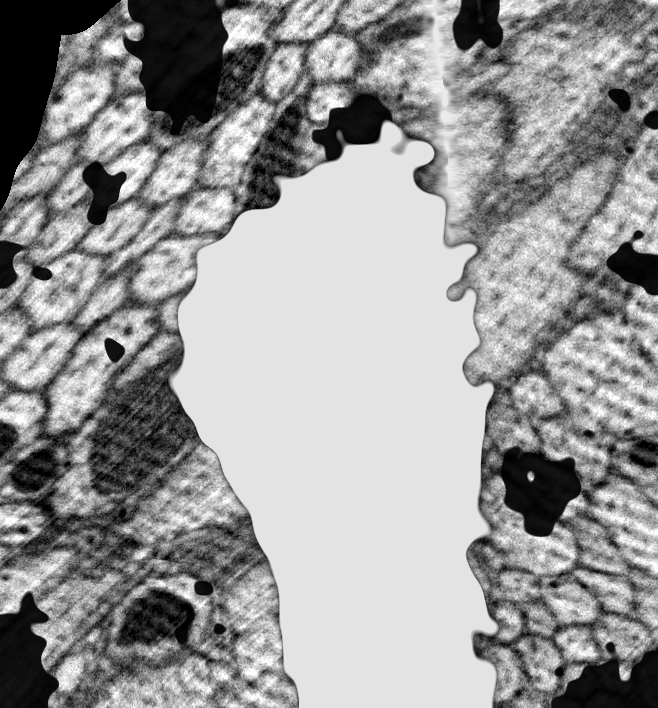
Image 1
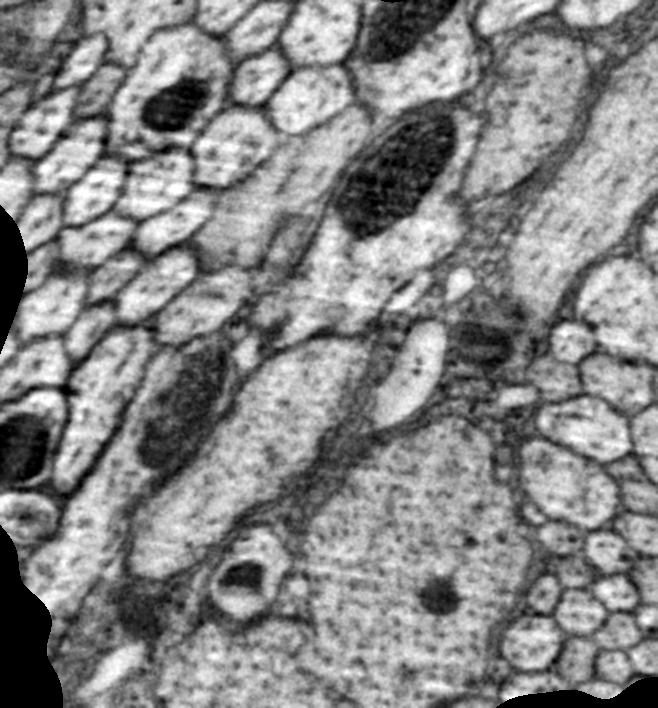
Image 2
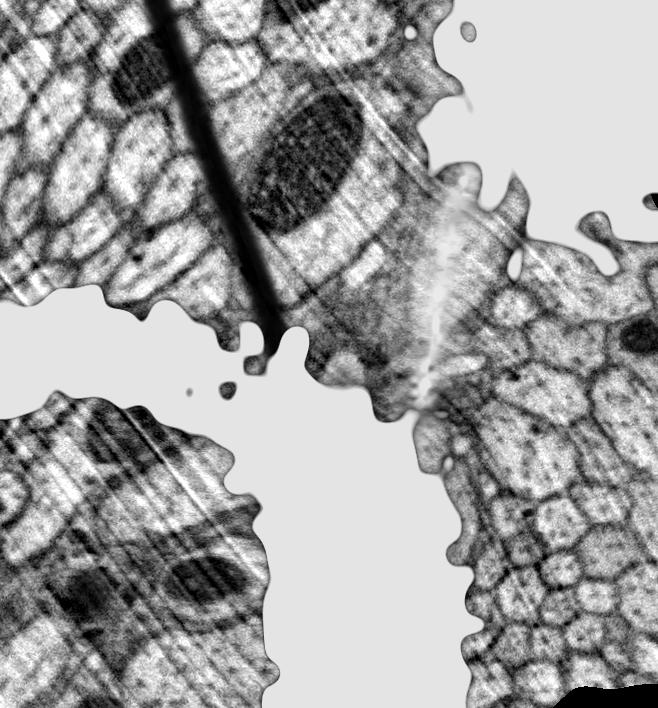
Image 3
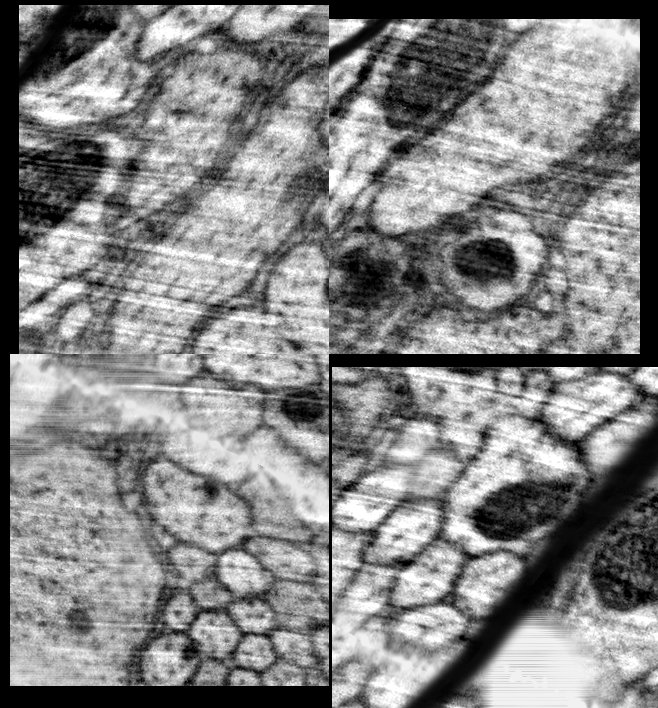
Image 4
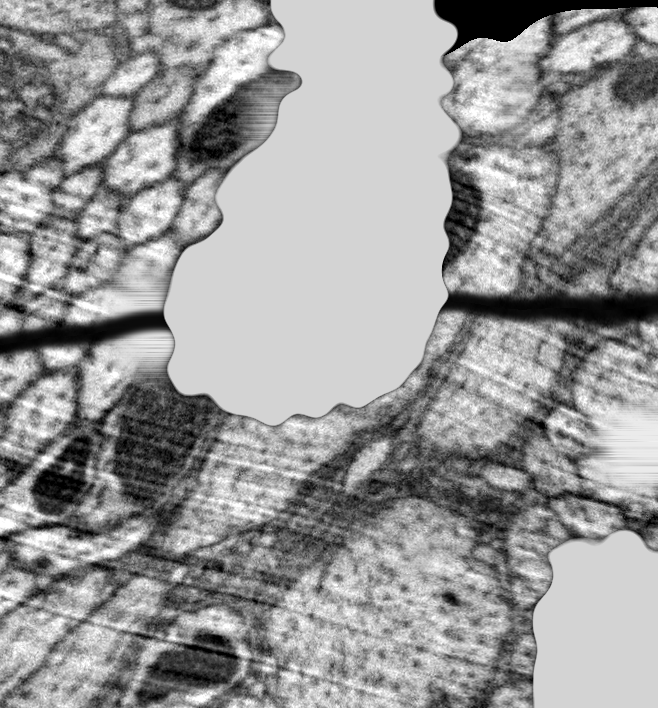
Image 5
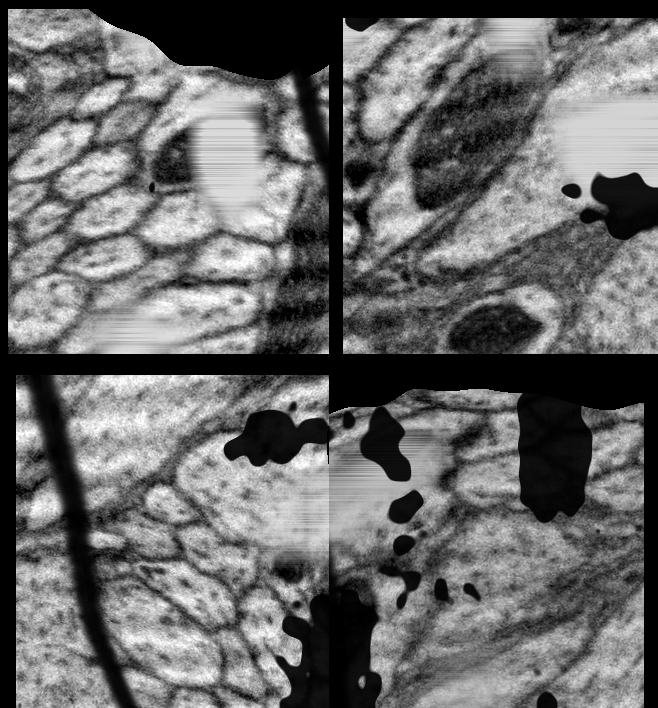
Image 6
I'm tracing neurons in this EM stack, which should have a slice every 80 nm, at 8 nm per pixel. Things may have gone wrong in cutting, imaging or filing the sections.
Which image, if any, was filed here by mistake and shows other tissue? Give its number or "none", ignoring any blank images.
none

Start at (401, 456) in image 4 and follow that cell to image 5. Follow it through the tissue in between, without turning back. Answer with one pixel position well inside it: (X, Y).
(131, 77)

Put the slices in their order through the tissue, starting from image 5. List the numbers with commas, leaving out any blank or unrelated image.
5, 1, 6, 3, 4, 2

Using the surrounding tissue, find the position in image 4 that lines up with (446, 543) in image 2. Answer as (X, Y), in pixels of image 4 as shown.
(78, 566)

